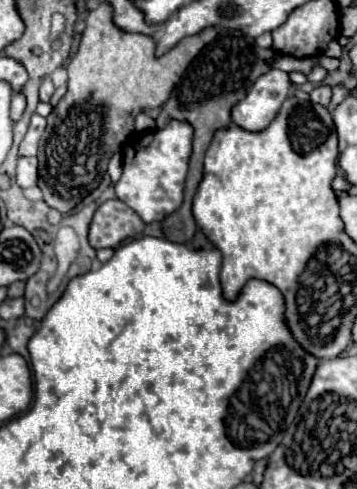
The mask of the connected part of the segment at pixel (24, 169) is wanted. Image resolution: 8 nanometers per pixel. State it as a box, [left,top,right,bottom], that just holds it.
[17,158,37,188]

